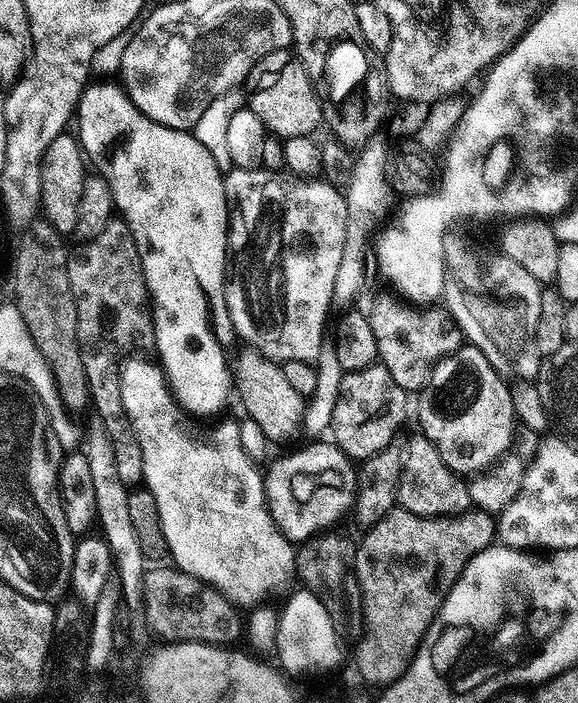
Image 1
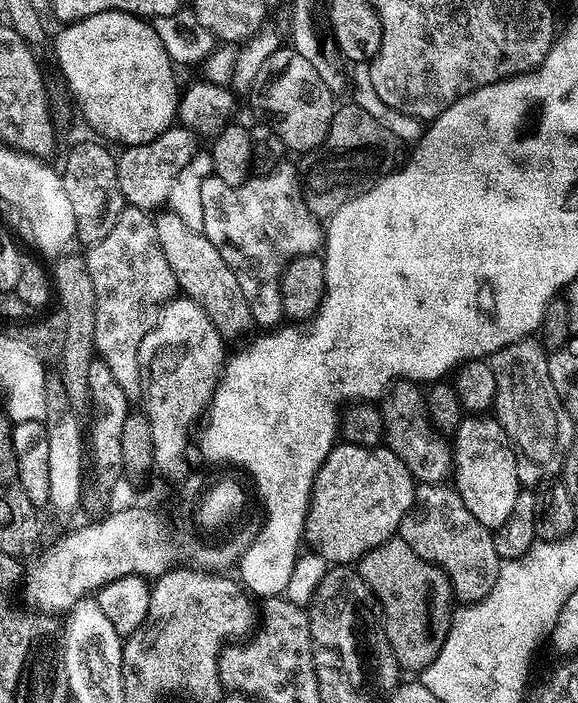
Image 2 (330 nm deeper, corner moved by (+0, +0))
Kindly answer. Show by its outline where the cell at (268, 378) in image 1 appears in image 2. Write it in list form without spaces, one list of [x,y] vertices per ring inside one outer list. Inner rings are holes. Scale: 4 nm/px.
[[[164,210],[159,215],[155,217],[158,246],[162,246],[162,254],[166,254],[170,270],[174,270],[177,289],[187,299],[204,307],[216,329],[225,338],[230,338],[234,332],[240,332],[249,325],[252,326],[254,321],[246,306],[246,298],[242,298],[242,286],[238,286],[238,278],[234,278],[234,270],[226,266],[222,254],[214,250],[203,232],[190,230],[190,226],[186,226],[186,222],[178,218],[178,214]]]

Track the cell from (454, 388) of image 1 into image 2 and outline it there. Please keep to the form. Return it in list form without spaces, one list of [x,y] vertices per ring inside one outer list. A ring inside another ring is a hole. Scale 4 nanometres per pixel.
[[[474,414],[474,422],[470,422],[468,428],[462,427],[459,423],[455,425],[456,440],[454,436],[451,441],[456,493],[462,498],[462,502],[466,502],[466,510],[470,510],[470,514],[474,514],[474,518],[478,518],[478,522],[482,522],[482,526],[493,530],[500,528],[506,522],[506,518],[510,518],[510,510],[514,510],[514,502],[518,502],[522,491],[520,479],[516,476],[516,457],[512,447],[507,441],[498,442],[498,438],[496,438],[496,428],[499,424],[495,418],[489,418],[488,434],[484,436],[484,434],[480,434],[480,414]]]

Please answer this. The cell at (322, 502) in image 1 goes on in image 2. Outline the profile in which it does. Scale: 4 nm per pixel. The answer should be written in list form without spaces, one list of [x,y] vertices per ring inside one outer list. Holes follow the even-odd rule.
[[[337,443],[314,478],[312,497],[308,503],[308,517],[304,523],[307,547],[332,566],[351,565],[359,561],[361,556],[374,550],[374,546],[393,539],[399,533],[400,523],[414,502],[417,487],[417,481],[413,480],[410,470],[406,470],[406,466],[388,447],[363,448]]]

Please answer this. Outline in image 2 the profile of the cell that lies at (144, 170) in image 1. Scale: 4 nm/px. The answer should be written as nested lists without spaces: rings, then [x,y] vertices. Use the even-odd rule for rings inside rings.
[[[103,12],[102,14],[94,14],[87,16],[84,20],[77,20],[76,23],[63,27],[60,33],[55,33],[54,46],[56,42],[56,60],[60,63],[60,72],[64,75],[64,80],[68,83],[68,88],[72,91],[72,96],[76,99],[76,104],[80,107],[80,112],[84,115],[84,120],[97,132],[105,141],[111,142],[113,145],[131,146],[133,144],[145,144],[154,138],[158,138],[167,130],[173,127],[174,121],[178,116],[178,103],[180,101],[180,92],[176,88],[176,72],[173,60],[168,56],[163,48],[162,39],[156,33],[155,27],[147,19],[131,16],[125,12]]]

